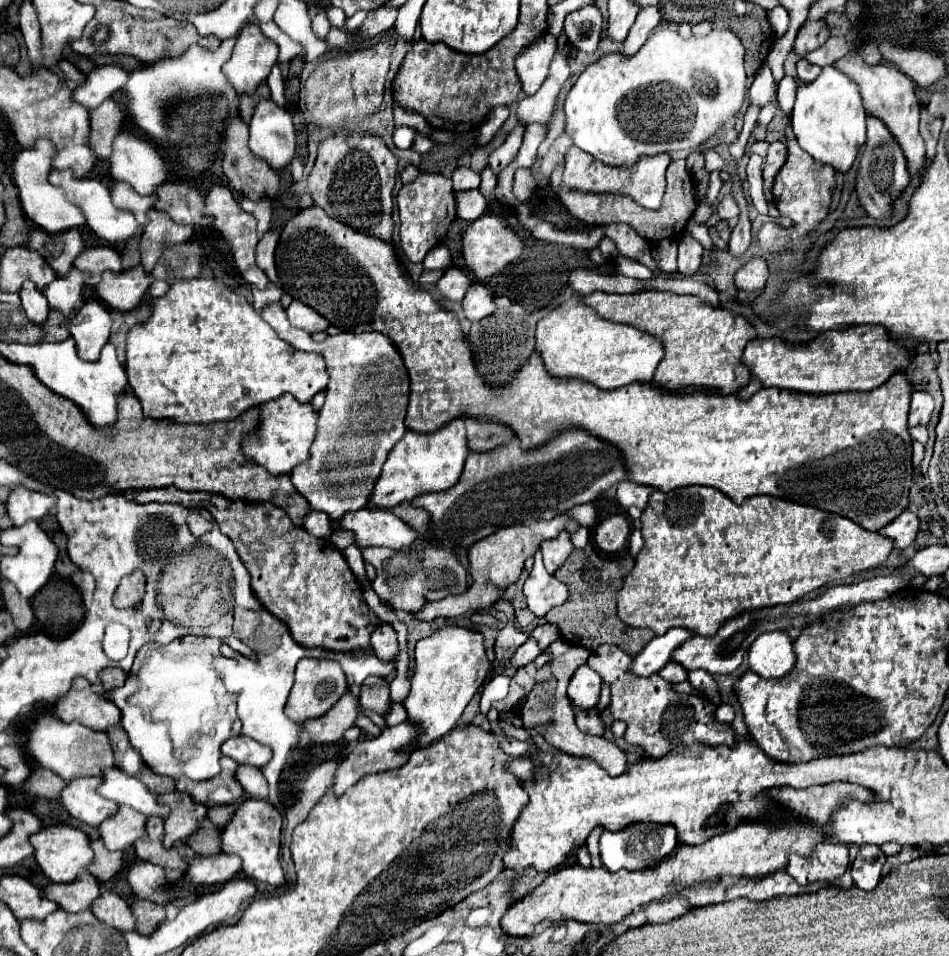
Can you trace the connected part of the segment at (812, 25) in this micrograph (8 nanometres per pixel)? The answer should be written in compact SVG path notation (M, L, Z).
M817 20L817 22L807 22L807 24L799 30L799 34L797 34L793 50L795 50L797 58L801 60L801 58L805 58L809 52L821 48L821 46L827 42L827 38L829 38L829 28L823 26L821 20Z

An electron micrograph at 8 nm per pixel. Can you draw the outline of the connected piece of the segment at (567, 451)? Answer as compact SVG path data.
M567 430L559 434L555 440L551 440L549 444L527 452L521 450L519 438L513 438L507 446L481 454L471 452L465 460L465 468L459 482L451 490L421 494L411 502L411 506L423 508L429 516L427 532L419 534L417 538L449 552L457 552L459 548L471 548L475 542L493 534L499 528L515 526L515 524L527 526L537 520L549 520L563 514L565 510L571 510L577 504L593 502L601 492L611 488L613 484L619 484L625 478L627 478L627 470L623 466L619 450L589 436L583 430Z

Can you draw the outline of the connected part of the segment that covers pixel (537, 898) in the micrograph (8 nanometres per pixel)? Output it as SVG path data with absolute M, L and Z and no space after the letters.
M833 782L827 786L811 786L805 790L781 788L771 790L773 800L779 800L783 808L791 814L809 818L803 822L741 822L737 828L727 830L723 834L715 834L707 842L699 846L679 846L679 850L661 862L655 868L645 872L609 872L607 868L583 868L581 864L565 866L553 874L549 874L543 884L533 888L525 898L513 902L509 910L501 918L501 926L505 926L507 934L513 936L531 936L535 926L543 920L549 922L565 922L577 920L593 926L605 926L623 920L635 908L641 908L653 900L663 898L669 892L677 892L689 886L697 886L703 882L717 882L725 876L733 878L757 878L775 872L777 868L785 868L789 854L809 854L819 842L829 840L823 834L823 826L829 822L833 810L837 810L843 800L857 798L861 802L871 802L873 794L857 784Z

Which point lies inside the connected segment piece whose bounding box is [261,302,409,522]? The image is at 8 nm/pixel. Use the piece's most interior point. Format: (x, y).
(368, 390)

